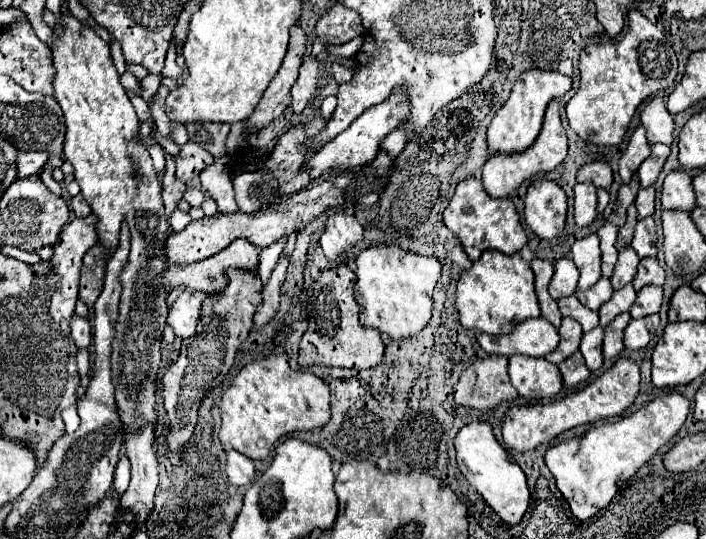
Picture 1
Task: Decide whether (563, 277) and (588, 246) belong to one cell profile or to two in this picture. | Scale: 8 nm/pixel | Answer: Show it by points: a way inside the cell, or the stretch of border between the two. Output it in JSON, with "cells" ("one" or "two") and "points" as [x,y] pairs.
{"cells":"two","points":[[568,255],[575,262],[575,265],[577,266],[577,269],[580,273],[578,288]]}

